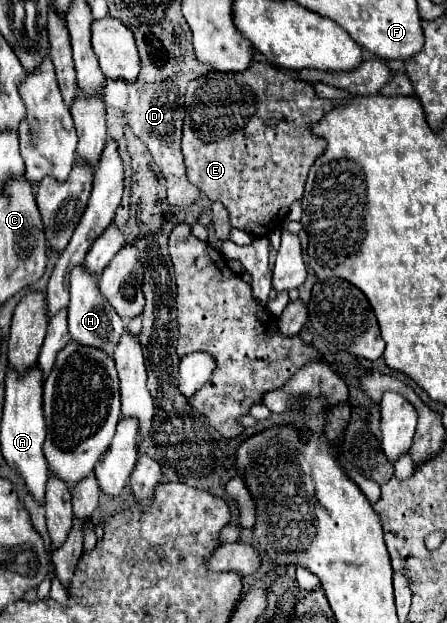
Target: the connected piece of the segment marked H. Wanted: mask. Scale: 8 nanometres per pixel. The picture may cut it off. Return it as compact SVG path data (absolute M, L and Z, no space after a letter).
M77 266L71 272L71 282L69 282L69 292L71 292L71 302L69 302L69 334L75 344L81 346L91 346L99 348L101 352L107 352L107 356L113 358L115 354L115 344L119 344L119 336L123 336L123 320L117 316L117 312L107 304L107 300L101 296L97 282L89 276L85 266Z

